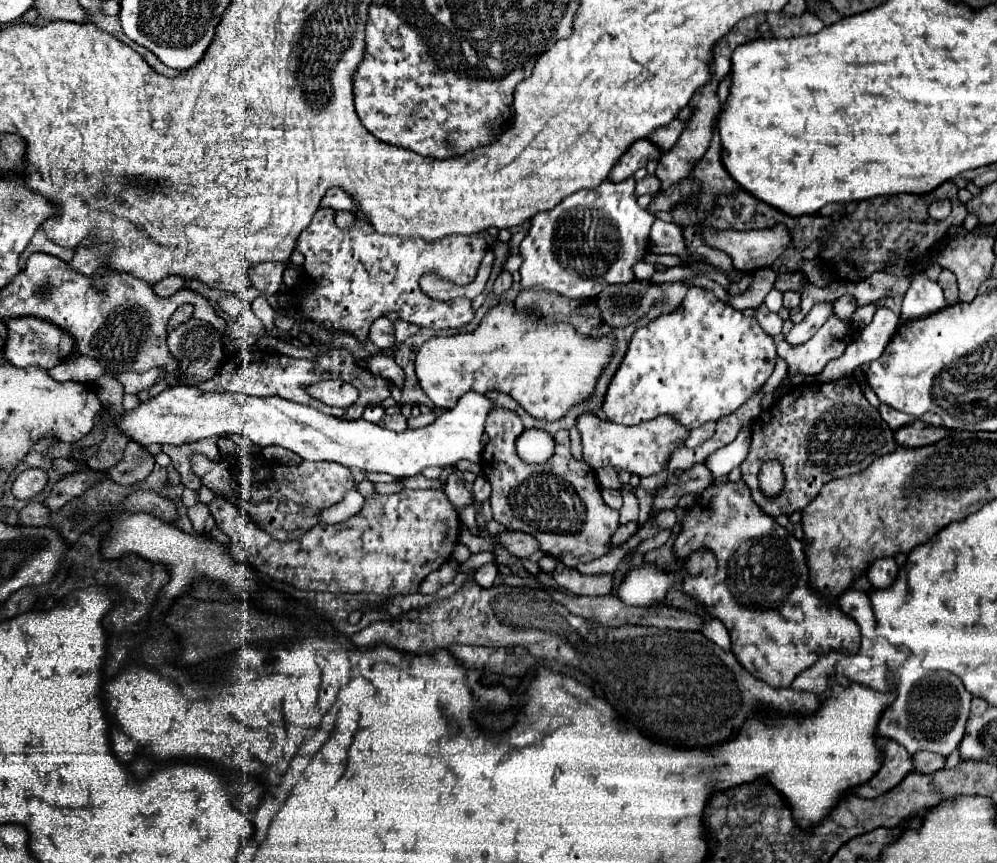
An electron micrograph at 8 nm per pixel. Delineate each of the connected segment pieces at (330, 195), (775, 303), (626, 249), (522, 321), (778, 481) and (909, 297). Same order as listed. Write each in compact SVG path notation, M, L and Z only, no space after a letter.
M329 190L323 200L321 200L321 208L335 208L335 210L355 210L353 208L353 200L349 200L349 194L347 192L341 192L341 190Z
M773 288L773 290L767 294L767 308L769 308L771 312L779 312L779 310L783 308L781 298L783 298L783 294L781 294L777 288Z
M627 178L623 182L605 180L605 184L597 188L597 192L577 192L577 196L569 196L569 200L563 200L561 204L557 204L557 208L535 214L531 218L531 228L519 246L519 254L523 258L519 270L521 288L529 290L539 286L545 290L553 290L565 298L583 300L597 296L603 288L611 284L635 280L631 266L647 254L649 230L655 222L655 216L639 208L633 190L635 190L633 178Z
M501 302L483 318L483 322L475 332L429 338L417 352L415 372L421 388L437 408L445 408L445 410L453 408L459 396L463 396L469 390L489 392L497 388L497 390L509 392L535 418L557 420L575 402L587 398L593 392L595 380L601 374L601 368L605 368L605 364L609 362L613 350L615 350L615 342L611 336L583 338L583 336L577 336L577 332L573 332L569 324L535 322L519 314L511 302Z
M767 462L761 472L759 472L759 482L761 482L761 490L767 496L775 496L777 492L781 492L783 488L783 470L777 462Z
M915 272L909 290L905 292L903 298L903 310L901 310L901 318L903 320L913 320L913 318L923 318L929 314L935 314L937 310L945 308L945 296L943 296L943 288L925 278L923 272Z

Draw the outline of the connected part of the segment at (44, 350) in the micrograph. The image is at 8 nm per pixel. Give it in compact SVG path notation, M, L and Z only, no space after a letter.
M23 318L23 320L7 320L9 322L9 344L5 346L5 358L15 366L41 366L53 368L67 360L73 352L73 338L65 336L65 332L45 324L37 318Z

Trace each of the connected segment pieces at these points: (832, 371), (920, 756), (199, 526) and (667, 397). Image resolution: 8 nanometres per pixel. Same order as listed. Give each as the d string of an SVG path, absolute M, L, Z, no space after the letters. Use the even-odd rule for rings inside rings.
M879 308L873 316L873 322L867 324L851 342L849 348L843 352L841 358L831 360L823 372L821 380L839 380L843 376L849 376L857 366L869 364L881 356L887 342L893 338L895 328L899 324L899 318L889 308Z
M917 752L913 756L913 770L919 770L919 772L935 772L939 768L943 768L945 764L945 758L939 756L939 754L931 754L931 752Z
M197 502L195 506L191 506L187 514L189 514L191 522L193 522L193 528L195 528L197 532L201 532L201 534L211 532L211 528L215 526L215 520L213 520L213 516L211 516L211 512L209 512L209 506L203 504L203 502Z
M691 286L675 310L661 314L647 326L635 330L623 362L607 386L601 412L623 426L635 426L659 414L671 414L687 428L697 428L735 412L745 400L749 400L773 374L775 360L775 342L767 332L763 332L755 318L743 316L739 310L721 302L713 290Z

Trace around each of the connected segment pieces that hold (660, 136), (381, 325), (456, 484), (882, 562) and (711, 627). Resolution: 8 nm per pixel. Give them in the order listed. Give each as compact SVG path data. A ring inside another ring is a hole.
M677 118L677 120L673 120L671 124L667 124L665 128L657 128L657 132L653 132L653 136L649 136L649 140L653 140L659 148L669 150L669 148L677 142L679 134L681 134L685 128L687 128L687 120Z
M377 318L371 326L371 332L369 332L369 340L379 346L379 348L387 348L387 346L393 346L395 344L395 336L393 336L393 322L387 320L387 318Z
M455 466L449 468L449 476L447 476L447 484L445 484L445 494L447 494L447 498L451 500L451 504L455 508L461 508L463 504L473 504L471 494L465 490L463 480L459 480Z
M877 558L867 568L867 578L875 588L887 588L895 580L897 570L899 566L895 564L893 558Z
M717 618L707 620L707 624L705 624L705 628L703 628L701 632L703 632L709 640L713 640L719 648L731 650L731 638L729 638L729 632L727 632L727 628L725 628L725 624L723 624L721 620L717 620Z

